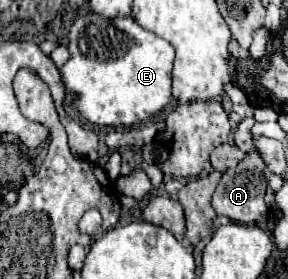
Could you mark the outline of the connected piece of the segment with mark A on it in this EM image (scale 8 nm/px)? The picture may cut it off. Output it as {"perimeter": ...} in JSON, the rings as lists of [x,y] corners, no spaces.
{"perimeter":[[[253,150],[251,154],[247,154],[247,158],[237,164],[237,168],[233,170],[235,176],[223,176],[215,194],[213,194],[213,208],[219,216],[227,216],[233,222],[245,222],[245,224],[253,224],[253,222],[261,222],[267,218],[267,206],[263,202],[265,196],[265,188],[267,188],[267,178],[265,178],[265,164],[261,160],[261,156]]]}

